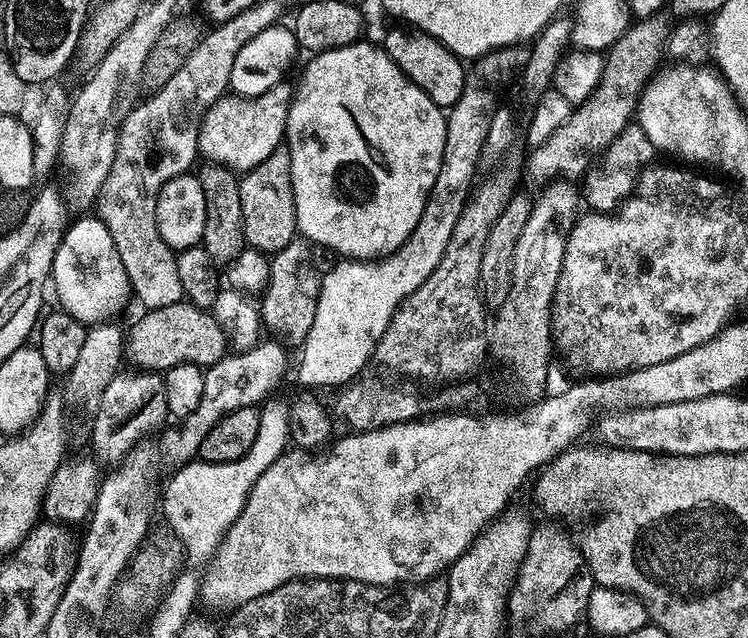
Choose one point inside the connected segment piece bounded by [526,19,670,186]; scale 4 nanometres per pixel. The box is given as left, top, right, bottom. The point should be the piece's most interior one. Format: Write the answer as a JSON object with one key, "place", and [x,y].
{"place":[572,149]}

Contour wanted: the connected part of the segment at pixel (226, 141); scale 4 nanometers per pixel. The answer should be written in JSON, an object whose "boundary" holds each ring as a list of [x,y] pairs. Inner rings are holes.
{"boundary":[[[281,82],[261,96],[225,94],[204,116],[200,127],[199,155],[205,161],[225,164],[237,174],[249,172],[258,162],[266,162],[274,150],[285,143],[286,118],[290,114],[293,85]]]}

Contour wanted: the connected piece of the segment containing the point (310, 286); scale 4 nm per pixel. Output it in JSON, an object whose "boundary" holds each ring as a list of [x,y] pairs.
{"boundary":[[[297,238],[271,253],[268,266],[268,285],[258,300],[260,318],[265,329],[277,337],[303,342],[314,326],[314,314],[318,310],[321,269],[316,269],[312,257],[313,245],[303,238]]]}

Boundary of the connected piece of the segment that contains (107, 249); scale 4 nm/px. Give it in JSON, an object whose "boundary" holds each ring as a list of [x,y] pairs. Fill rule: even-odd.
{"boundary":[[[98,216],[76,219],[64,232],[52,263],[52,288],[56,290],[59,307],[78,318],[86,326],[111,319],[126,300],[131,288],[117,246],[110,237],[110,230]]]}

